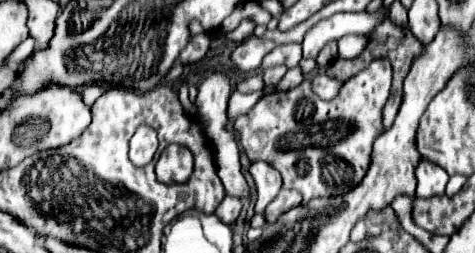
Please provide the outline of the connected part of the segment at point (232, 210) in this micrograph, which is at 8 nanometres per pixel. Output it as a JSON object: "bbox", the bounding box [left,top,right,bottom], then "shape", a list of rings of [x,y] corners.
{"bbox":[216,194,242,224],"shape":[[[230,194],[224,196],[224,200],[220,202],[220,206],[216,208],[216,216],[225,224],[232,224],[238,219],[238,214],[242,210],[242,202]]]}

